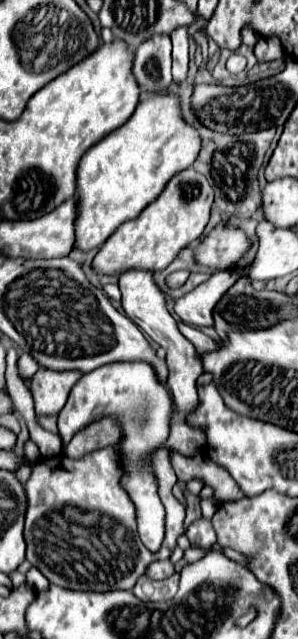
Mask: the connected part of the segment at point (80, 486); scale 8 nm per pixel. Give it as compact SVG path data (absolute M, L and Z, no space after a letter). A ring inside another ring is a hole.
M115 446L95 450L93 454L87 454L81 460L71 460L65 456L57 458L41 458L41 462L35 462L31 468L31 476L25 482L25 494L27 494L27 512L25 512L25 544L27 544L27 560L47 576L51 584L57 584L67 590L91 590L91 592L109 592L109 590L131 590L139 576L143 576L145 566L153 560L167 560L171 556L171 550L175 548L175 540L179 534L183 534L183 504L171 494L173 484L177 482L173 466L171 466L171 450L161 448L153 456L153 466L157 474L157 482L161 484L161 500L165 506L165 540L159 548L159 552L149 552L143 542L137 538L137 526L135 526L135 510L129 502L129 496L121 492L119 488L119 470L117 470L117 452Z

